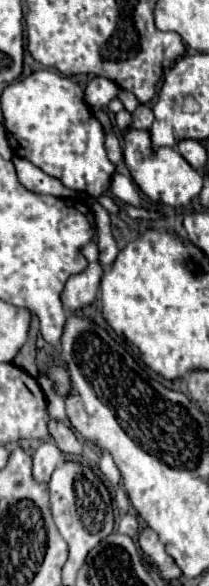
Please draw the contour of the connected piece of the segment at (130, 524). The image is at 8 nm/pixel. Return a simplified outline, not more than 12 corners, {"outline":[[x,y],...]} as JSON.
{"outline":[[135,514],[121,516],[119,534],[137,540],[139,522]]}

